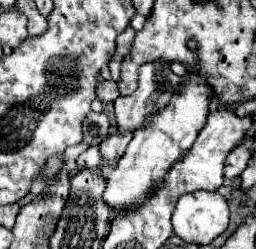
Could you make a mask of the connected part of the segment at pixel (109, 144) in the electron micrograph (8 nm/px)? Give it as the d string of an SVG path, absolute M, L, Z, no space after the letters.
M113 132L113 134L109 134L109 136L101 142L101 146L99 146L99 148L101 148L101 156L103 156L103 158L109 158L109 160L121 158L121 154L125 154L125 148L127 148L131 136L133 136L133 132L125 132L125 134Z

